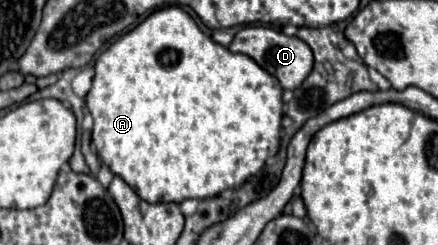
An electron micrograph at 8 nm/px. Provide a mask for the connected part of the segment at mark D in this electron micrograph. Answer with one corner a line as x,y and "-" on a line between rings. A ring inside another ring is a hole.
245,26
245,28
241,28
235,34
233,42
229,44
229,50
251,56
263,70
273,74
285,90
295,90
307,78
307,74
313,68
313,52
303,40
299,40
297,36
285,36
283,32
267,28
267,26

